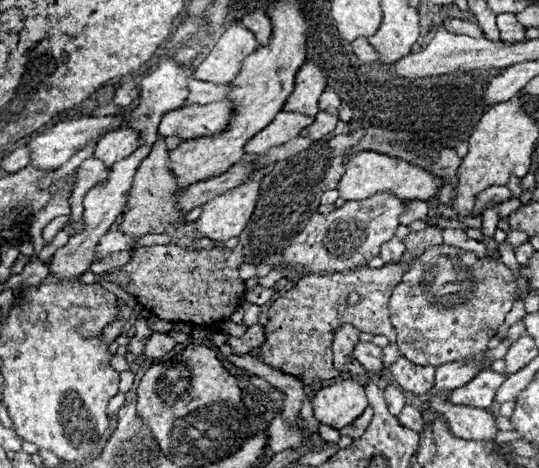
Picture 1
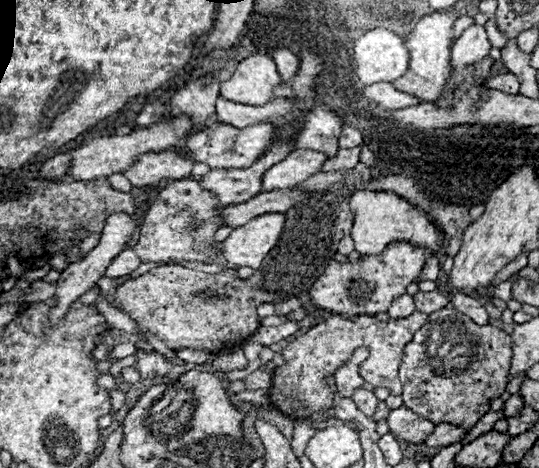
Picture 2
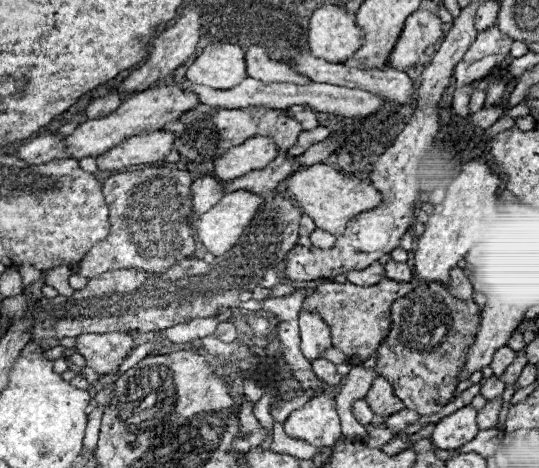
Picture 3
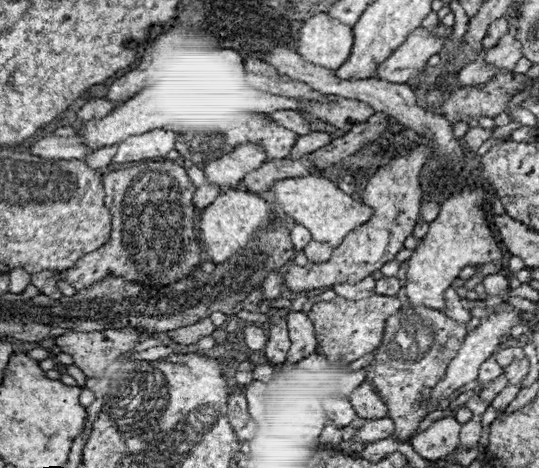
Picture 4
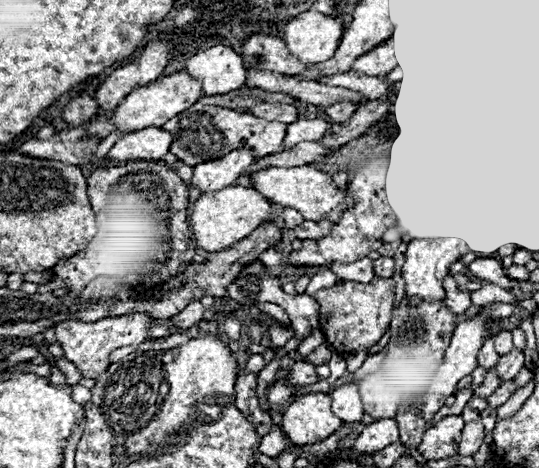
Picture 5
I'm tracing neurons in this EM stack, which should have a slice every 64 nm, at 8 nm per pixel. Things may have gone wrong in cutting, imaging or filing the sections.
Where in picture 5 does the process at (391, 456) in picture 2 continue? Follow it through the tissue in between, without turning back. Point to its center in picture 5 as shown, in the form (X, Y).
(347, 403)

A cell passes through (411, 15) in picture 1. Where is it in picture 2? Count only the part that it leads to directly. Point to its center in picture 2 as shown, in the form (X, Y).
(430, 43)

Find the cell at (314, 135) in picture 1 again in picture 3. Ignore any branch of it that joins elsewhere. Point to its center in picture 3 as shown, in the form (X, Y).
(310, 137)

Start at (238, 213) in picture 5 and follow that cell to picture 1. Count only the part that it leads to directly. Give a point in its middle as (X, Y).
(225, 218)

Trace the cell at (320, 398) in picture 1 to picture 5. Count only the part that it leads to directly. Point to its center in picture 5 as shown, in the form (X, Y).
(311, 419)

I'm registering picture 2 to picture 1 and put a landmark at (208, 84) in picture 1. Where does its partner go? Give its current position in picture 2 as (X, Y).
(230, 109)

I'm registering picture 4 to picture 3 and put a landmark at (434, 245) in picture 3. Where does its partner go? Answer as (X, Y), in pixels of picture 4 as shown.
(426, 262)

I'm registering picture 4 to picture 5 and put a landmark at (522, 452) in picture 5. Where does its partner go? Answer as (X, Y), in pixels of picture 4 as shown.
(520, 457)

